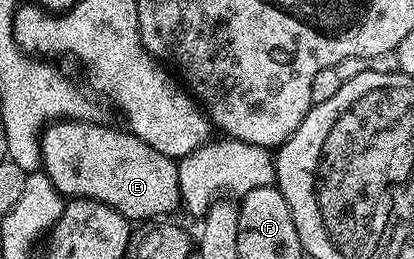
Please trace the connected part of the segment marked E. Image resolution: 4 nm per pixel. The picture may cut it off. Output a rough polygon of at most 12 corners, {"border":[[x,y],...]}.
{"border":[[55,121],[41,168],[131,223],[183,204],[175,158],[125,128]]}

